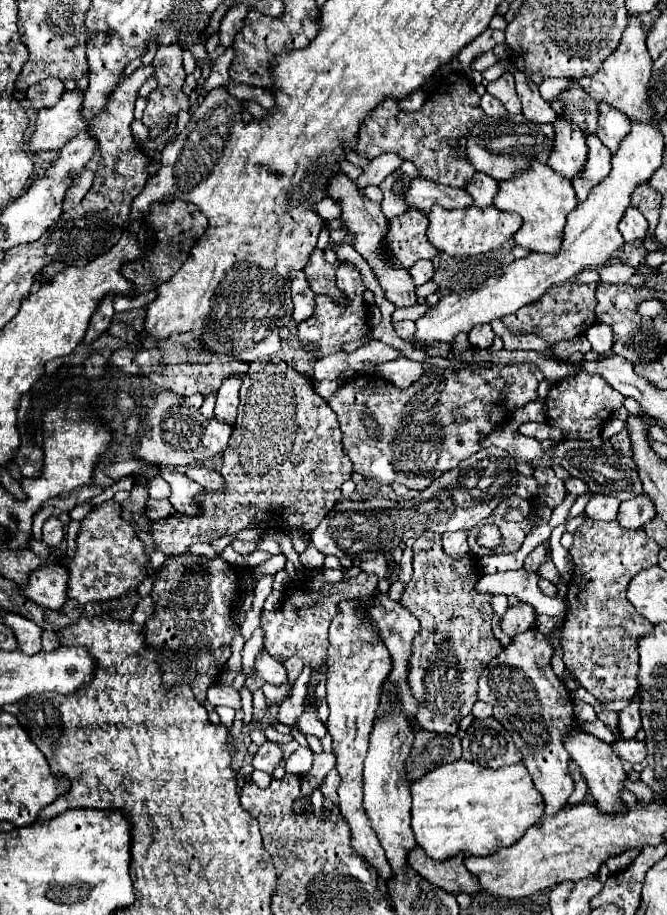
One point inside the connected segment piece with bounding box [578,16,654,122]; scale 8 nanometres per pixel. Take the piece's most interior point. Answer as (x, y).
(622, 81)

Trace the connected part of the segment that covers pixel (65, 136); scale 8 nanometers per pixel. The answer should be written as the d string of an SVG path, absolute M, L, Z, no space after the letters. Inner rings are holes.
M76 88L72 92L64 90L62 98L52 106L44 108L36 116L36 130L30 138L30 148L38 150L58 150L66 140L74 138L88 126L88 118L82 118L82 98L84 90Z

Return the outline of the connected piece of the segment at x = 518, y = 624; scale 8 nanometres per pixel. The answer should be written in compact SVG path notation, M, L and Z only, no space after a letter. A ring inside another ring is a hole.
M518 602L516 608L506 610L506 614L502 616L500 628L508 636L518 636L520 632L526 632L528 628L534 626L534 616L536 616L536 610L530 608L530 604Z

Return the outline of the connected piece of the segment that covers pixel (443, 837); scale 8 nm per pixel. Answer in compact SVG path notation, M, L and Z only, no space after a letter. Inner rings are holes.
M466 760L438 766L410 784L412 830L416 844L432 860L450 860L460 852L472 856L494 854L518 842L544 814L544 798L534 788L522 764L506 768L482 768Z

